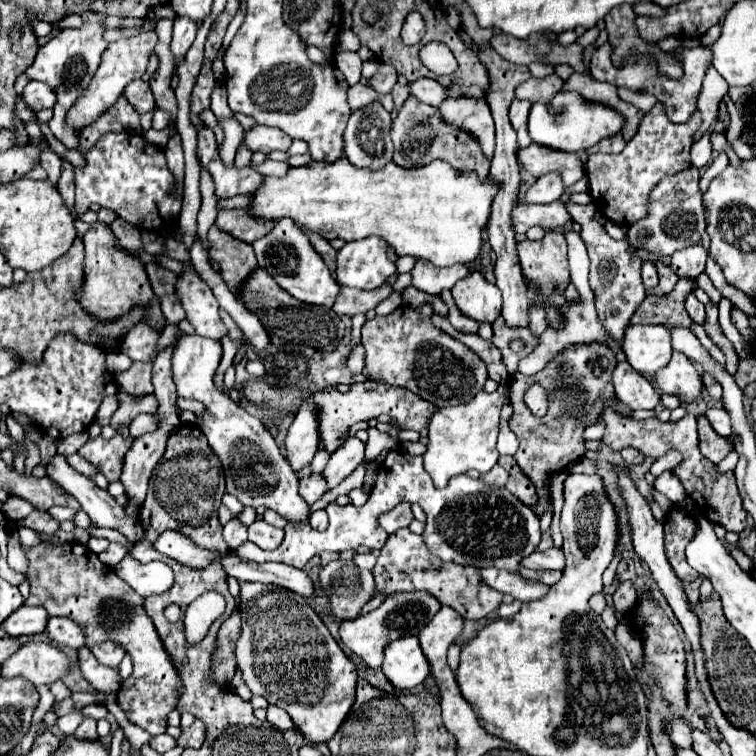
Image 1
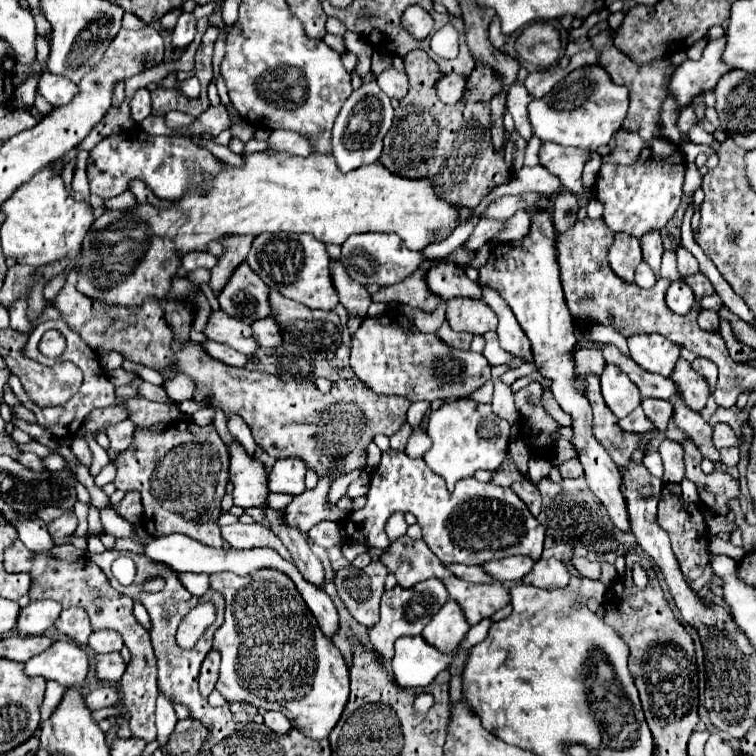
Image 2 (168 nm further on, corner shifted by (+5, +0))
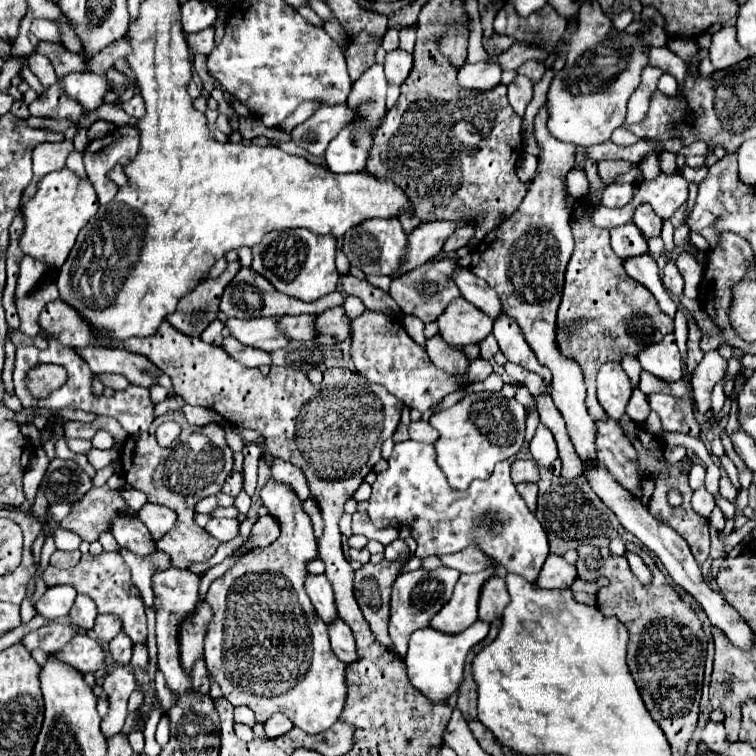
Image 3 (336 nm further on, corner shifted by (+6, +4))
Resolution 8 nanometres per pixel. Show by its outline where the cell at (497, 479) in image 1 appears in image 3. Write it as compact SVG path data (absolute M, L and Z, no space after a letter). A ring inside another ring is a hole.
M513 461L511 465L511 479L513 483L523 483L523 481L531 481L531 483L537 483L539 479L539 469L537 469L537 463L535 461Z

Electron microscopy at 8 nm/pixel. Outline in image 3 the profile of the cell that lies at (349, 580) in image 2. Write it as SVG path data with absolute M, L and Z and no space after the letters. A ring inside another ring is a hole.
M381 561L379 565L367 563L355 571L355 599L373 631L377 641L393 649L393 643L387 635L387 621L389 621L389 595L391 585L397 579L401 563Z

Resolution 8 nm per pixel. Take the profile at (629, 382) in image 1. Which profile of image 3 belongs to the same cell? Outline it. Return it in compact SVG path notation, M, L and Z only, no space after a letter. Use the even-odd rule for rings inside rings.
M609 361L599 367L597 373L597 399L611 419L625 415L633 385L619 363Z

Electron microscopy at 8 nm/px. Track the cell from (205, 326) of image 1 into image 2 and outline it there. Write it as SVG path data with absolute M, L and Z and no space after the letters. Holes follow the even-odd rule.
M222 311L212 313L204 333L208 339L226 343L228 347L232 347L244 355L254 355L260 349L258 341L252 335L252 327L242 321L236 321L234 317L230 317Z

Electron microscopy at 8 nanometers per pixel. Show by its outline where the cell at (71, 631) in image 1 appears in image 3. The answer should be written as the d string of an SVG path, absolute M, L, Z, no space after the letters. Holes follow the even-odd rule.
M77 595L75 603L73 603L71 611L69 611L71 623L79 631L91 631L95 617L97 617L97 609L93 605L93 599L91 597L85 597L85 595Z

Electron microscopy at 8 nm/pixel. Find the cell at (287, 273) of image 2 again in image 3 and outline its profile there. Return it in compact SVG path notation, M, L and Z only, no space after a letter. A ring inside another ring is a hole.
M291 229L279 233L271 241L253 245L251 269L263 275L277 291L301 301L317 301L333 293L339 285L339 271L335 267L335 237L315 235L309 229Z

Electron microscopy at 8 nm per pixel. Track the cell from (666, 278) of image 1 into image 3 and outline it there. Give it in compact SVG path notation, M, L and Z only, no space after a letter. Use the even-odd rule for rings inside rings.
M641 205L641 209L637 209L637 213L633 217L633 223L641 229L645 239L661 235L661 223L663 221L653 213L653 209L649 209L649 205Z

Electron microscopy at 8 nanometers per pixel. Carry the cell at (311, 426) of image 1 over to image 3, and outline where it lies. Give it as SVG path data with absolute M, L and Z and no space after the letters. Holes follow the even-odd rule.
M269 479L265 483L265 487L261 489L261 501L263 505L267 507L267 511L279 519L279 525L281 525L281 535L275 543L271 543L269 547L263 547L263 549L253 549L251 553L247 553L241 561L235 563L233 569L229 569L227 573L223 573L221 577L217 577L211 585L209 585L209 591L205 595L205 601L213 607L215 611L215 617L213 621L209 623L209 629L207 629L207 637L205 637L205 661L207 661L207 667L209 667L209 673L213 675L215 683L221 687L221 693L223 697L231 703L231 705L247 705L249 709L255 711L255 717L263 723L271 713L275 711L281 711L285 713L291 723L299 729L303 729L305 733L309 735L315 735L315 733L323 733L325 729L329 729L337 719L339 719L339 713L343 711L343 703L345 703L345 697L347 697L347 683L345 683L345 663L333 653L331 645L329 645L329 637L327 637L327 629L325 629L325 623L321 621L321 617L317 617L317 613L313 613L313 605L305 593L305 587L303 587L303 579L307 575L307 569L305 569L305 563L315 559L317 557L317 539L313 537L313 527L311 527L311 519L309 515L305 513L303 509L303 501L297 497L297 493L285 485L285 483L279 483L275 479Z

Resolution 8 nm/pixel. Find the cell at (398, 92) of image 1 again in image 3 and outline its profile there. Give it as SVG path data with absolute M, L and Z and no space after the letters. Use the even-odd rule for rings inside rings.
M401 49L389 51L385 55L385 77L387 77L389 85L397 85L399 87L407 79L407 75L409 75L409 71L413 67L413 59L411 57L413 55L409 55L409 53L401 51Z

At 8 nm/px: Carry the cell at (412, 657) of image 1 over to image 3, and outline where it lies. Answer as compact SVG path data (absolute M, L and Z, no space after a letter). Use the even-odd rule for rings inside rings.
M475 621L471 627L467 627L465 631L457 633L457 635L445 635L431 627L419 629L417 633L411 635L409 649L403 659L407 665L409 681L433 701L451 697L457 691L459 683L463 681L463 663L465 663L467 651L473 645L477 645L479 641L483 641L487 637L487 633L489 633L489 623L485 623L485 621Z

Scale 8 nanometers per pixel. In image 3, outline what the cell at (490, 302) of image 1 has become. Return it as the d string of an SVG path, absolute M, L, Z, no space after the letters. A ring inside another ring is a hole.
M457 297L437 319L439 333L451 345L481 343L493 329L493 319L481 313L473 303Z

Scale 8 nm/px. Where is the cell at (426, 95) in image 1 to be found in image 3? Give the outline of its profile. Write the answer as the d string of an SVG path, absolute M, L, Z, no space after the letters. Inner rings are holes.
M465 63L457 71L457 83L463 89L473 89L473 91L489 91L495 89L499 83L501 67L497 63Z

